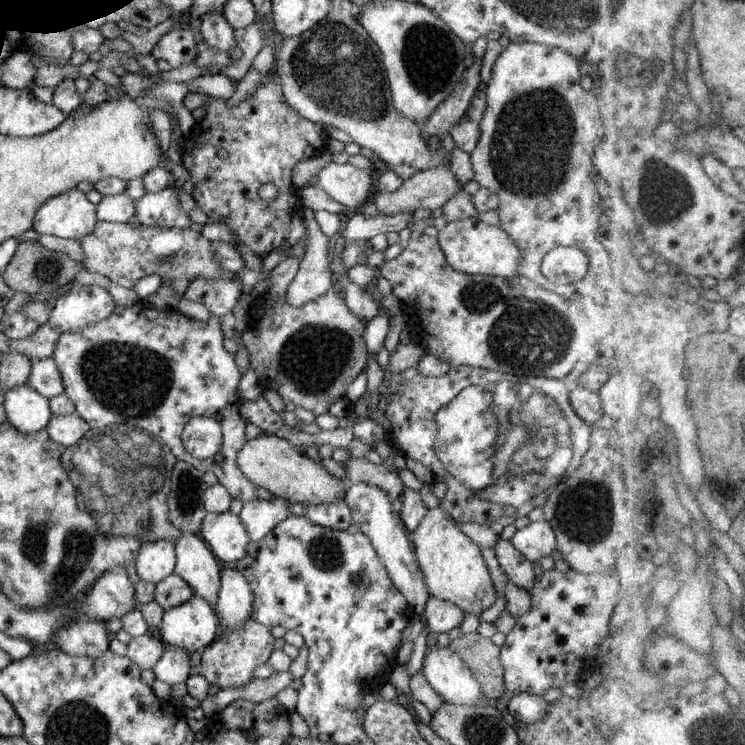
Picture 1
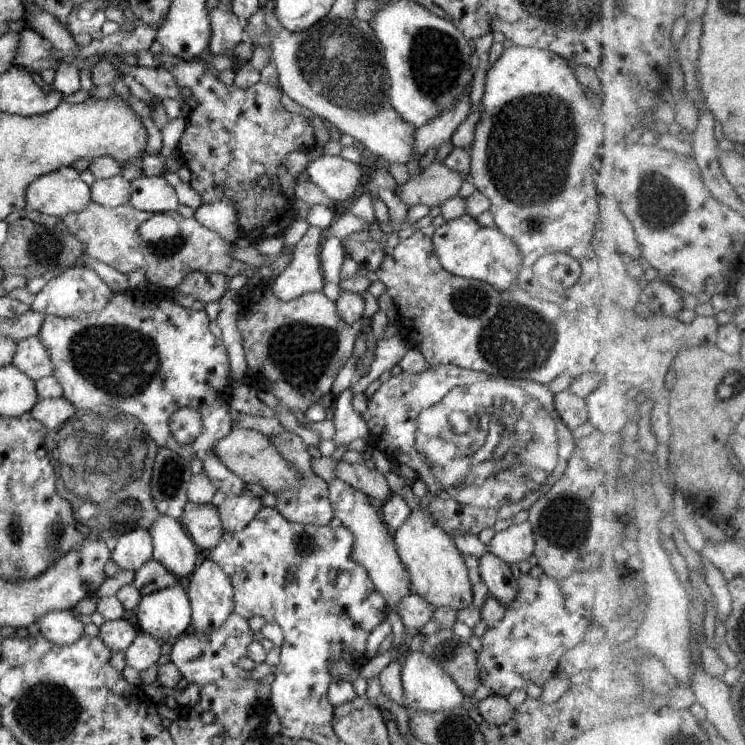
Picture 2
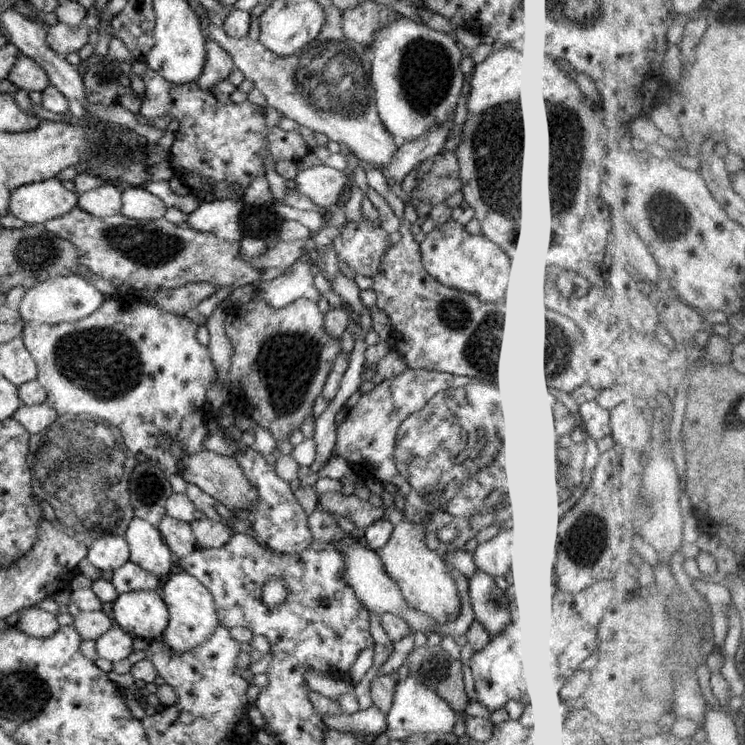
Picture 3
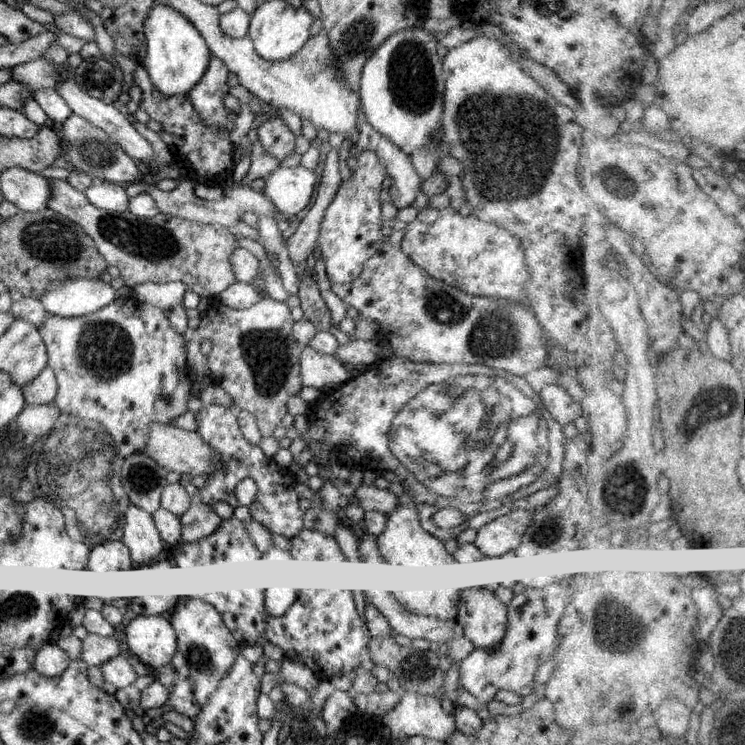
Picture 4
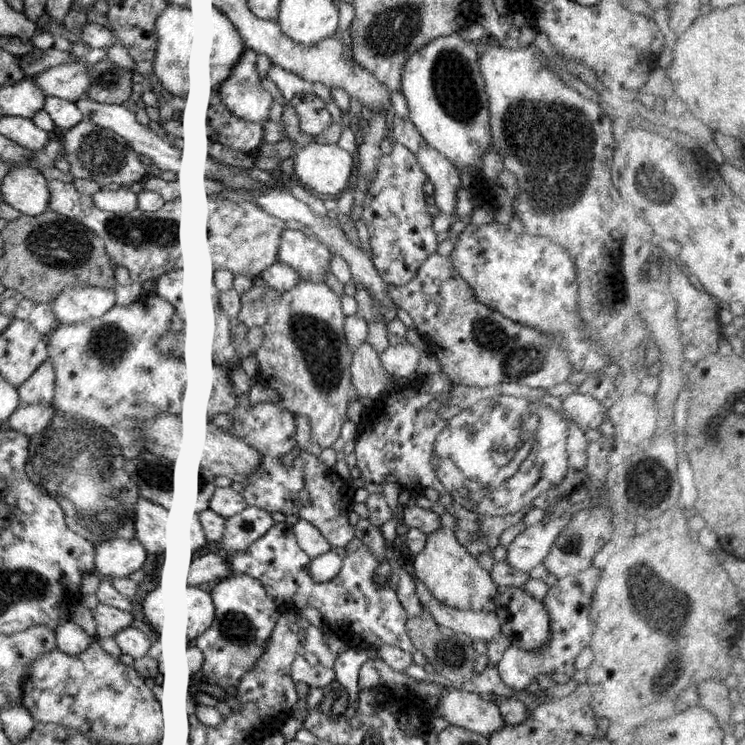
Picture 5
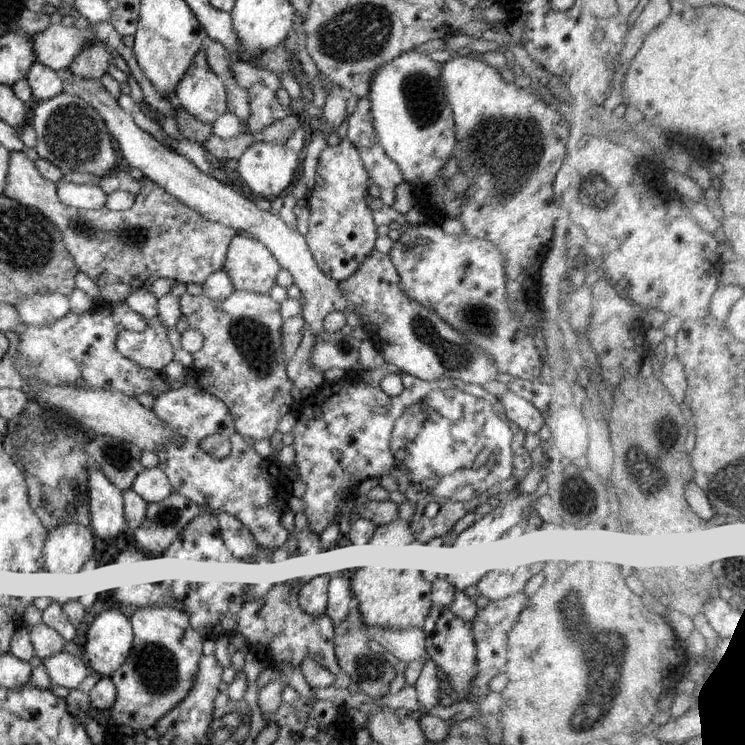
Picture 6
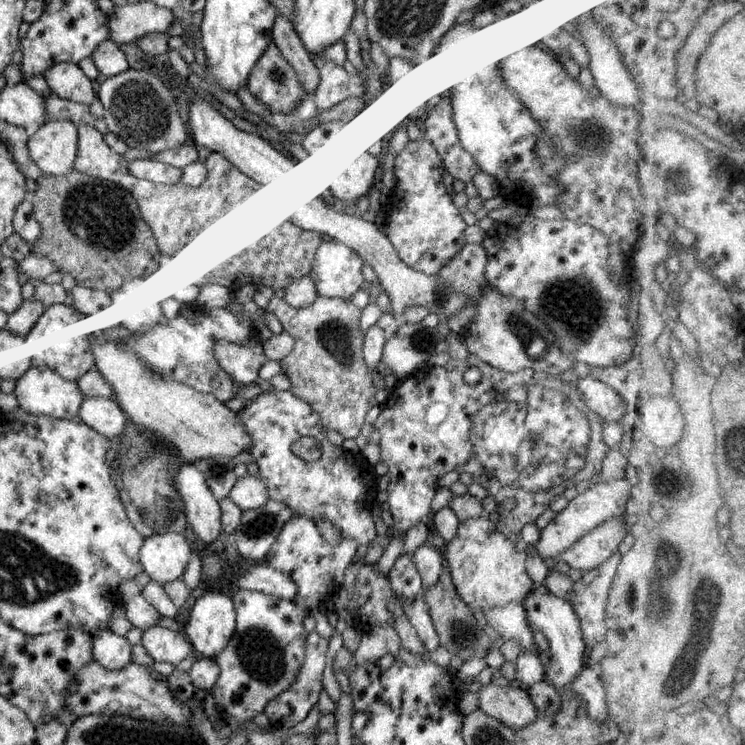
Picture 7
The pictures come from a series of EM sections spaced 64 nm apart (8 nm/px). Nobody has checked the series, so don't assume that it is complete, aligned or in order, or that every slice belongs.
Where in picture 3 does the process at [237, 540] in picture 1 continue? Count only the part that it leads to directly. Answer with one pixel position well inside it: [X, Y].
[179, 535]

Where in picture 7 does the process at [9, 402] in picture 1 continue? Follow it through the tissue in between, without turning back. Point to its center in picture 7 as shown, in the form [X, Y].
[41, 391]

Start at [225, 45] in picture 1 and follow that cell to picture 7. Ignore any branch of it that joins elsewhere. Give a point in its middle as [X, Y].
[273, 81]

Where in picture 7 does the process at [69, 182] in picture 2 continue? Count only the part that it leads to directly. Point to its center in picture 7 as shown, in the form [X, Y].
[54, 148]

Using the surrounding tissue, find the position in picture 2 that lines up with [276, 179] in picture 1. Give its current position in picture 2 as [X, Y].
[272, 171]

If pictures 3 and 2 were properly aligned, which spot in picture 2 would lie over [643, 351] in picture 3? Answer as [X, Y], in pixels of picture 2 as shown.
[626, 335]

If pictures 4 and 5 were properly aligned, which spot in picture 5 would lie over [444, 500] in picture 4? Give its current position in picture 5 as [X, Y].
[473, 518]

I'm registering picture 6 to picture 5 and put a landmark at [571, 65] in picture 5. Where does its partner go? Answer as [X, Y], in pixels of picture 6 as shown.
[541, 75]

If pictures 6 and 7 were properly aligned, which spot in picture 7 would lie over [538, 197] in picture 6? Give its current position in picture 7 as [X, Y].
[623, 185]

